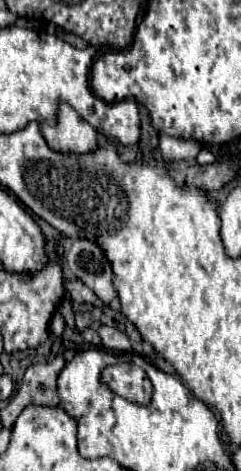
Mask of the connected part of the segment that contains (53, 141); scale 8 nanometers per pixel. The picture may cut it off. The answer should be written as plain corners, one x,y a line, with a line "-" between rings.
59,106
59,122
57,126
41,126
41,134
47,146
55,152
79,152
89,154
97,148
97,132
85,122
71,106

